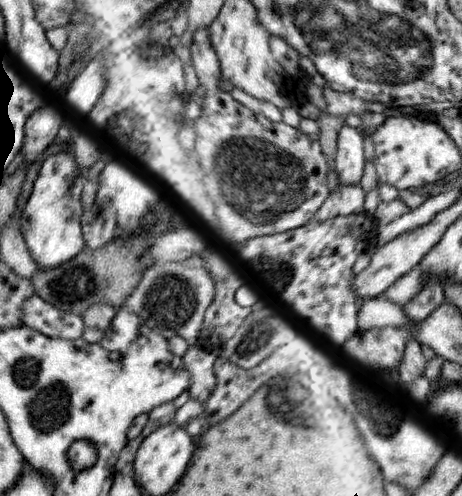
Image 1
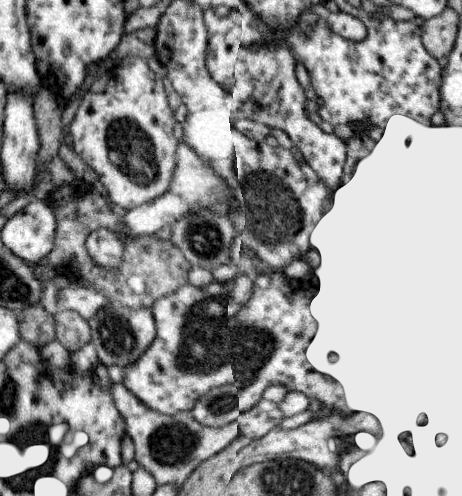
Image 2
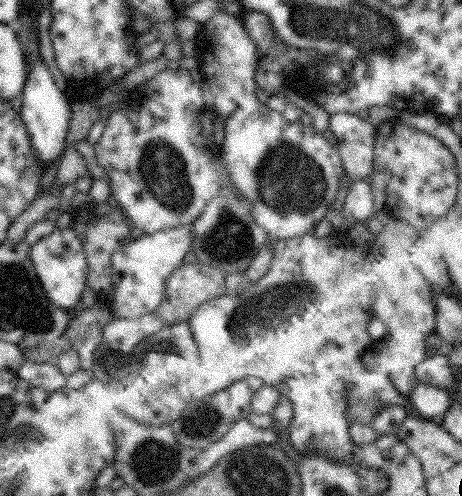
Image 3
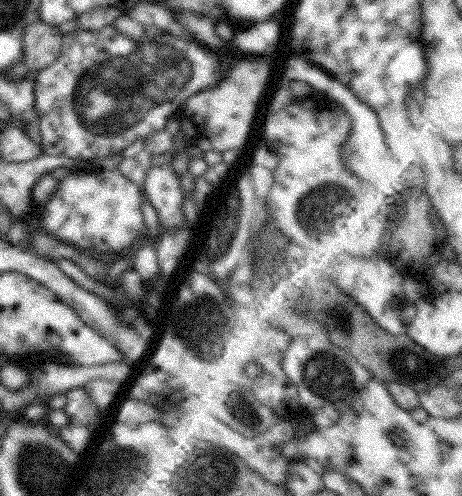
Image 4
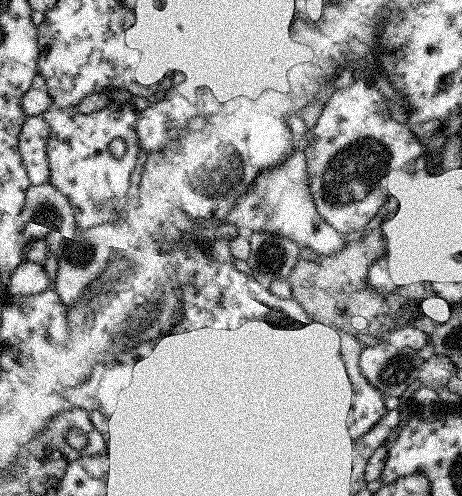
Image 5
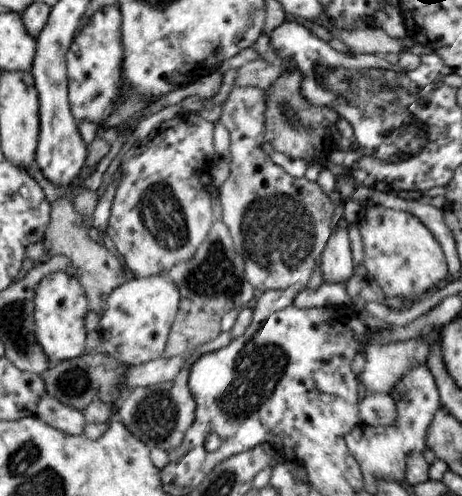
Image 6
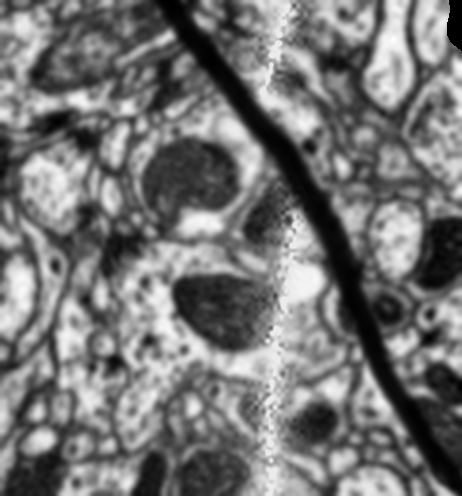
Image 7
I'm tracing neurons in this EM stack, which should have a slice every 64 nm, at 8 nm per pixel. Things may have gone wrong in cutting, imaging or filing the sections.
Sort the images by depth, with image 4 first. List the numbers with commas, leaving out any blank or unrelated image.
4, 1, 6, 7, 3, 2, 5

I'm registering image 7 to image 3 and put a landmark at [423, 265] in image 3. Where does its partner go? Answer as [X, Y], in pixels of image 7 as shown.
[58, 288]

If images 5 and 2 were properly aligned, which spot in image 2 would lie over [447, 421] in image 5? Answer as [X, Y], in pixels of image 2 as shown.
[56, 388]

